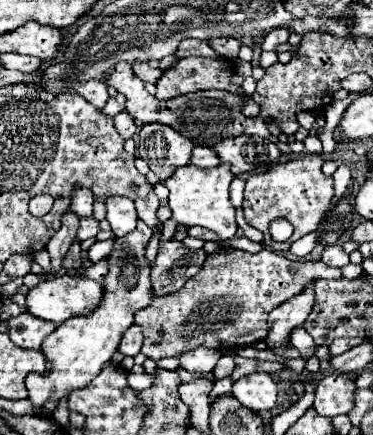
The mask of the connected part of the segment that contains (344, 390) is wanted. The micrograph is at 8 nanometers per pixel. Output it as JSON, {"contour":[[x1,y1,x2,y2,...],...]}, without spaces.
{"contour":[[326,374,317,383,315,398,312,407,326,417,335,417,338,414,348,414,352,408,352,394,356,384,346,374]]}

